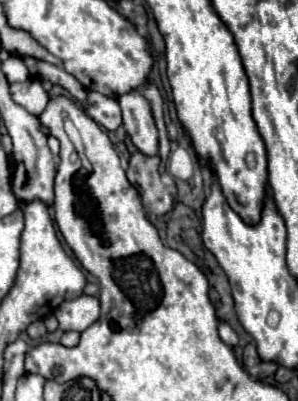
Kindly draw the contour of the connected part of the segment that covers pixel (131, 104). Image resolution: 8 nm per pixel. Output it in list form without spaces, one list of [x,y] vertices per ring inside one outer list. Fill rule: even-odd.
[[[132,91],[120,97],[124,127],[132,137],[132,143],[144,151],[144,155],[158,155],[158,131],[152,119],[150,105],[140,91]]]

